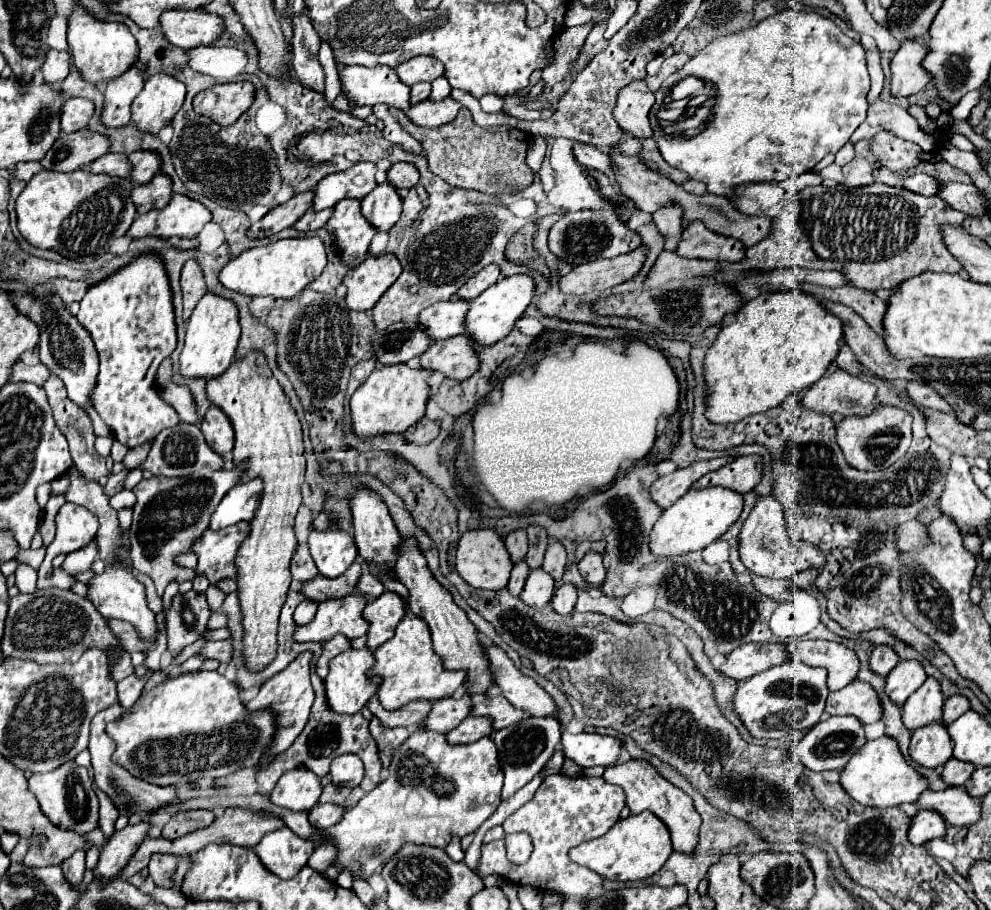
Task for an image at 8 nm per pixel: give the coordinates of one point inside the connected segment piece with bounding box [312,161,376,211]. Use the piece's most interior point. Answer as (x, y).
(356, 181)

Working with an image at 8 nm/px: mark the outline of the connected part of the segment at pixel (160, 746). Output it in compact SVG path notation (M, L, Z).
M200 671L196 675L180 675L180 677L174 677L174 679L168 679L160 685L156 685L152 691L146 691L140 695L140 699L132 705L130 713L128 715L122 715L120 719L112 721L106 725L106 733L116 741L116 751L112 755L112 761L118 763L120 767L124 767L126 771L130 771L136 779L142 779L142 781L148 781L148 783L156 783L156 785L176 785L176 783L182 783L182 781L198 781L202 777L210 777L210 779L216 779L216 777L226 777L234 771L240 771L244 767L256 767L262 757L264 757L264 751L270 749L272 741L274 741L274 733L278 729L278 723L276 723L276 713L272 709L260 709L260 711L248 711L246 705L242 703L240 699L240 687L234 683L234 681L228 681L224 675L220 675L218 671Z

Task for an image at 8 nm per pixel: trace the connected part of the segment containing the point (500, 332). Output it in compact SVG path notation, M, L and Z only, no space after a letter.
M518 273L512 277L500 277L488 291L484 291L480 297L470 301L470 311L466 315L466 333L478 345L492 345L504 339L516 327L516 321L524 315L526 307L532 303L534 293L536 293L536 285L532 275Z

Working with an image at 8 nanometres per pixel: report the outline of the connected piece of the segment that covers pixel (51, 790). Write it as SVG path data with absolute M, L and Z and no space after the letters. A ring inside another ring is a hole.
M64 763L62 767L48 773L34 773L28 779L28 789L36 795L42 813L62 829L72 829L76 833L88 833L98 827L98 797L92 789L92 781L88 777L88 769L72 763Z

